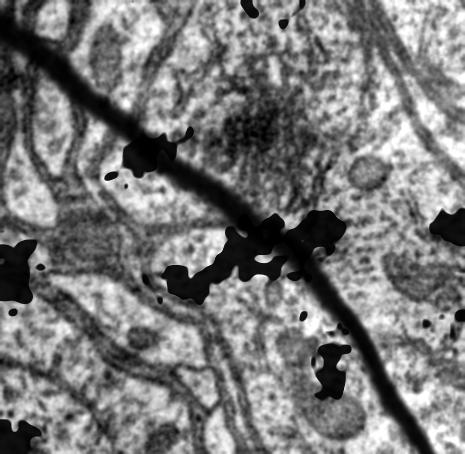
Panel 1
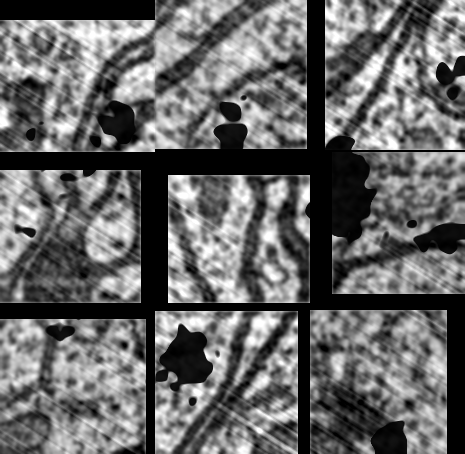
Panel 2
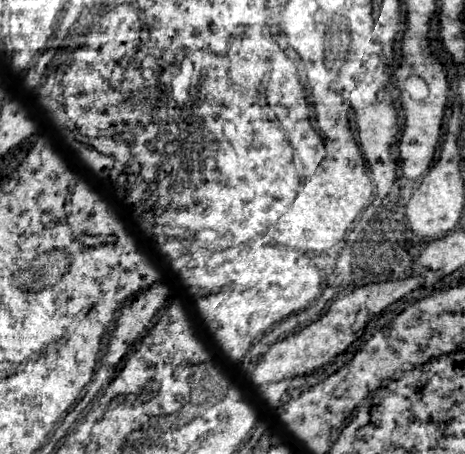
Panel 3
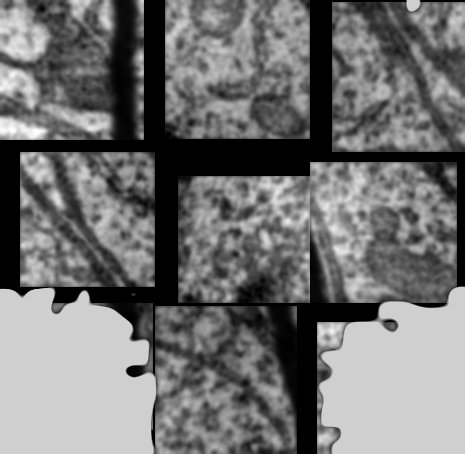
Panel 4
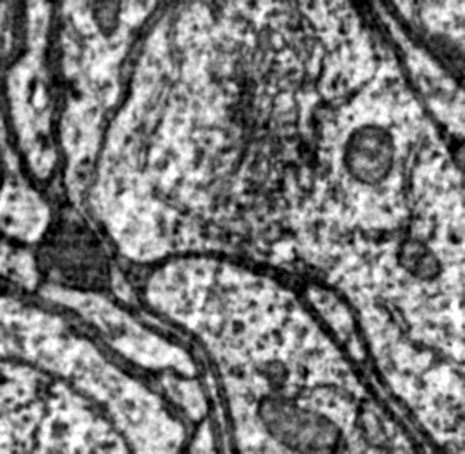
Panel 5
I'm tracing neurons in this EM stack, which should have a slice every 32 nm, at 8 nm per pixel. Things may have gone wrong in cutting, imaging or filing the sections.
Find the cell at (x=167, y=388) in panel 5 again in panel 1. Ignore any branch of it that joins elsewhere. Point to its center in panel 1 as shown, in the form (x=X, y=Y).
(x=203, y=383)

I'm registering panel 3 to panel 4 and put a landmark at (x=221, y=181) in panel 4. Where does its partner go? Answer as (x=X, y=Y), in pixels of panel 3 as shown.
(x=235, y=14)

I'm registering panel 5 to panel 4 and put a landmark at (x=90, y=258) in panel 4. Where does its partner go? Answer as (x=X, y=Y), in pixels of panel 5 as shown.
(x=410, y=439)

